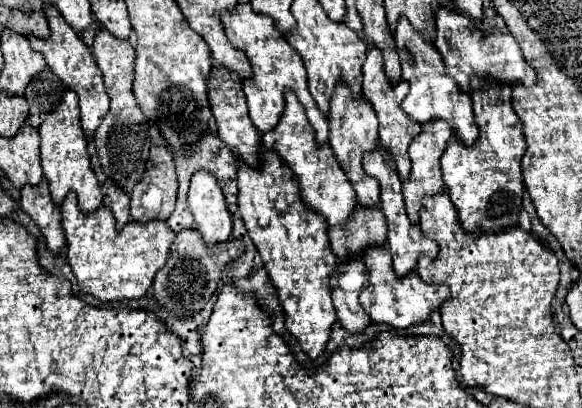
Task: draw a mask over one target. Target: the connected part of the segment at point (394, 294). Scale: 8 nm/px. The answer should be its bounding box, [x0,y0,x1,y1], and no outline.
[359,246,449,328]

